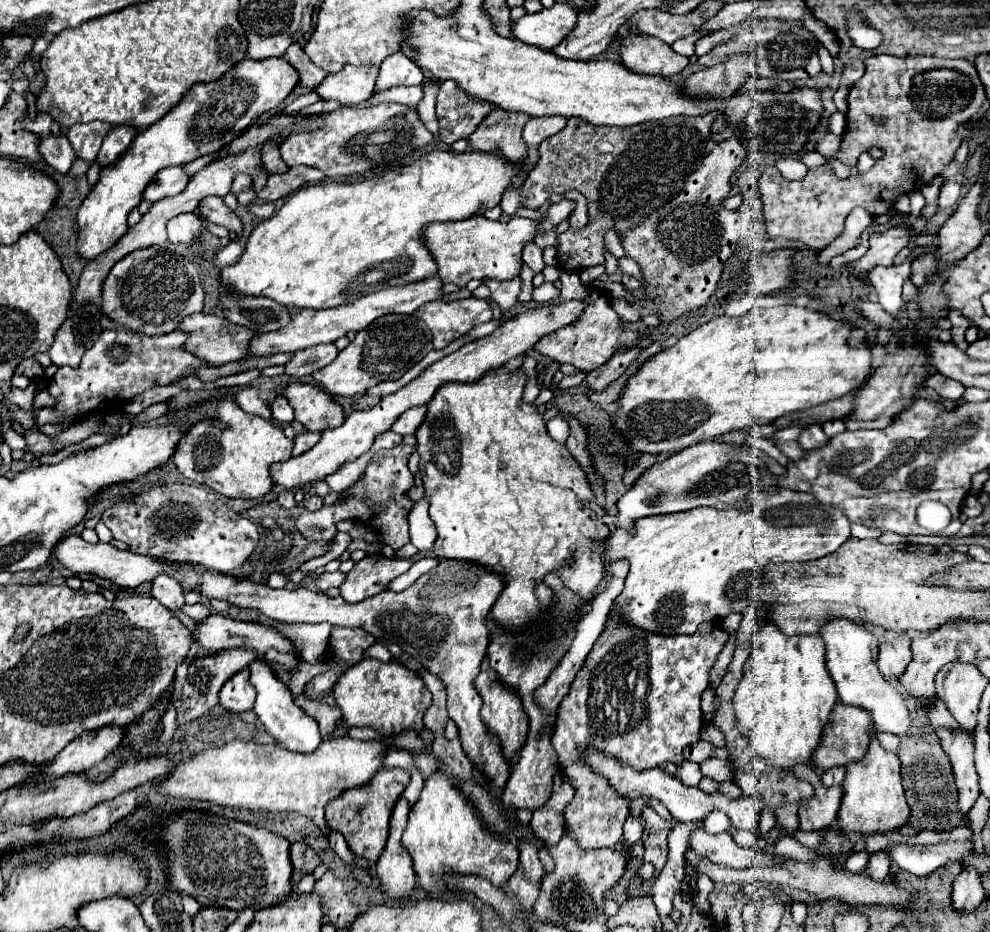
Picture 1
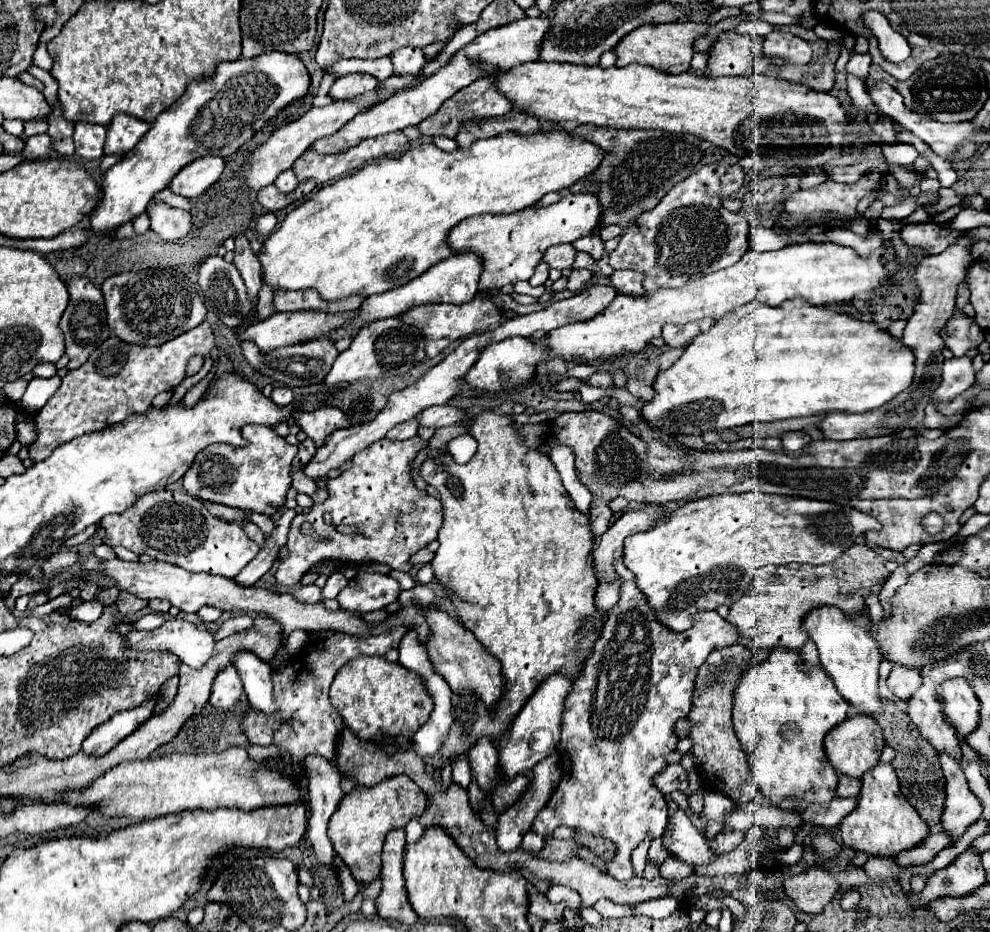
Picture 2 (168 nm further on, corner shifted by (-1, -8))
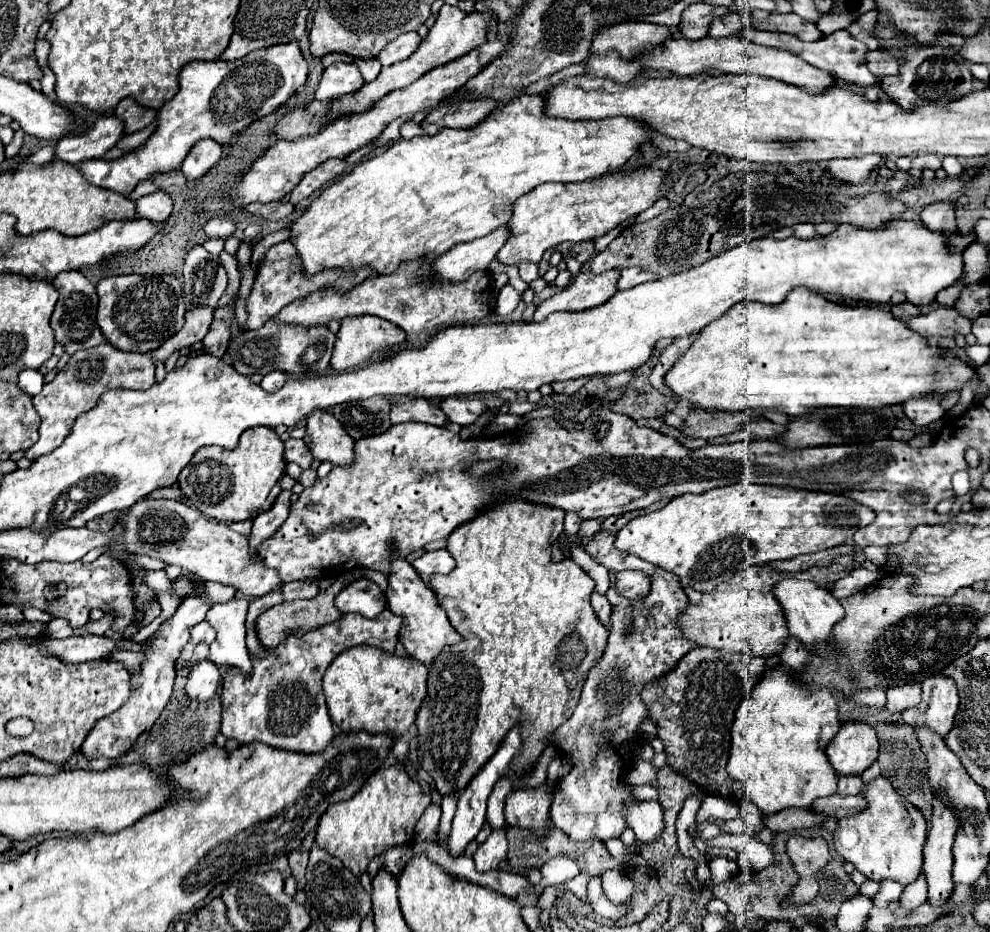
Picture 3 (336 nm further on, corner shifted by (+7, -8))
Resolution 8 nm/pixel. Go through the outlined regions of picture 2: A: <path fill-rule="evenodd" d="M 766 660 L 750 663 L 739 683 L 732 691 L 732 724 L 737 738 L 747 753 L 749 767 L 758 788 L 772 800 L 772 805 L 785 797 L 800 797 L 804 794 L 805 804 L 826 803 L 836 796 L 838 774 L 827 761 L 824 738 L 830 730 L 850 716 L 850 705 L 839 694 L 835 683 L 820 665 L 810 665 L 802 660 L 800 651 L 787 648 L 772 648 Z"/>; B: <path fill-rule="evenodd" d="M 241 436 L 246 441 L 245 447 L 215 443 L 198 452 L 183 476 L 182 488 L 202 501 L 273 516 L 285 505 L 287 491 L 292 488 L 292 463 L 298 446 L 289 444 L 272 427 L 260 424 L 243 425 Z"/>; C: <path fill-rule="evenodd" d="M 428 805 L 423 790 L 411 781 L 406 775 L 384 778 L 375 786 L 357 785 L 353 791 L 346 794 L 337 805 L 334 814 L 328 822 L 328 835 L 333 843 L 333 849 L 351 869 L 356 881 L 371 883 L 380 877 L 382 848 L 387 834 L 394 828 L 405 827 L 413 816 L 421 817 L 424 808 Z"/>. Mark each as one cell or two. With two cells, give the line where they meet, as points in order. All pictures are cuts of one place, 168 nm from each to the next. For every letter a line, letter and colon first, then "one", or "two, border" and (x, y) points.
A: one
B: one
C: one

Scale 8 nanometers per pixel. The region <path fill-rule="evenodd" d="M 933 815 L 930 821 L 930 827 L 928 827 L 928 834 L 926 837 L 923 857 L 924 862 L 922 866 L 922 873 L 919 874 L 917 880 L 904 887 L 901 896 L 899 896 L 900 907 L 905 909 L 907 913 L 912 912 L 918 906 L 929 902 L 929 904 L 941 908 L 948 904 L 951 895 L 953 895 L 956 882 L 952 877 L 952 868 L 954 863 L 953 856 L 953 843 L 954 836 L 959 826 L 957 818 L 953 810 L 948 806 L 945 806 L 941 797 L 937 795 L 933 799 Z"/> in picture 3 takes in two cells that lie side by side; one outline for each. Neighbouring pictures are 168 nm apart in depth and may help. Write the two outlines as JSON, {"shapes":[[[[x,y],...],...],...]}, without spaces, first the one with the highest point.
{"shapes":[[[[938,795],[933,799],[932,810],[933,815],[931,817],[930,827],[928,827],[928,834],[923,849],[924,862],[922,872],[925,875],[925,880],[929,887],[926,901],[931,905],[936,906],[936,908],[941,908],[947,905],[948,901],[950,901],[956,885],[956,882],[952,877],[952,868],[954,863],[952,847],[959,822],[957,822],[953,810],[948,806],[945,806],[941,797]]],[[[922,872],[915,882],[904,887],[901,896],[899,896],[900,907],[910,913],[918,906],[924,904],[927,900],[928,888],[925,875]]]]}

